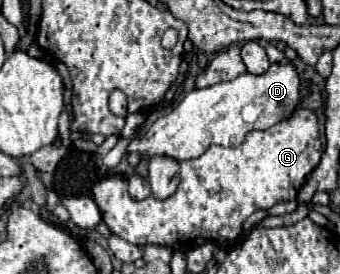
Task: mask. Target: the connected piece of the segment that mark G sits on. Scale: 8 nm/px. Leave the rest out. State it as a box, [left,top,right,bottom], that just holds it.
[92,110,322,252]

